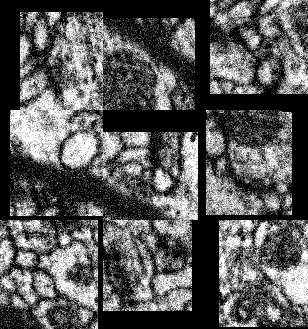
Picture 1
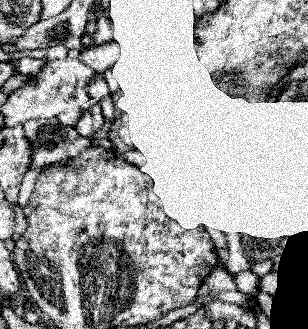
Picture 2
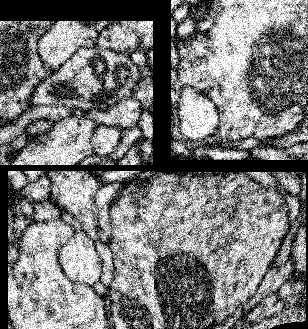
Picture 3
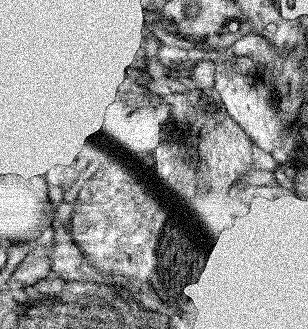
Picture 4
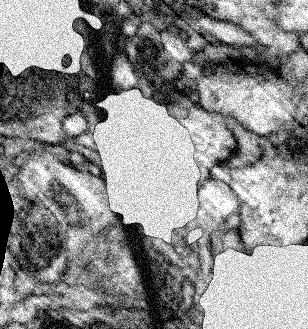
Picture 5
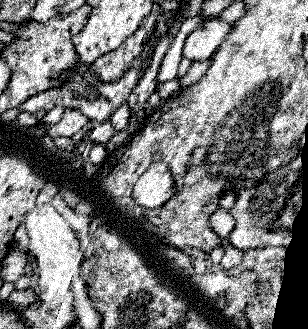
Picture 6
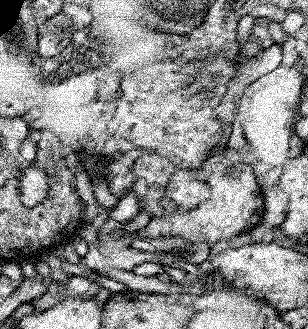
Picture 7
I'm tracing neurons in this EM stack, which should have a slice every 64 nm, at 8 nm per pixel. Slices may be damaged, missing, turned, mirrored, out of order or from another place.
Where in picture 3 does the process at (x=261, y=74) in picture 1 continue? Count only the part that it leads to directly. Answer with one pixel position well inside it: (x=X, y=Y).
(x=12, y=178)

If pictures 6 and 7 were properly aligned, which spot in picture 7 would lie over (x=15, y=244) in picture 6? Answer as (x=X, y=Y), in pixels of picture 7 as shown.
(x=302, y=142)

